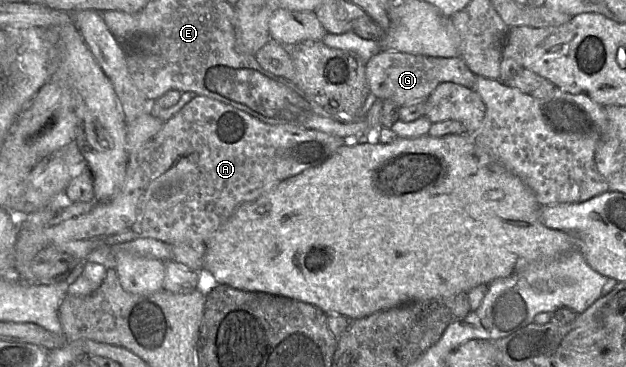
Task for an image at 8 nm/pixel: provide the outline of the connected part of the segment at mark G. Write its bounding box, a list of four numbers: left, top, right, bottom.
[366,50,451,107]

